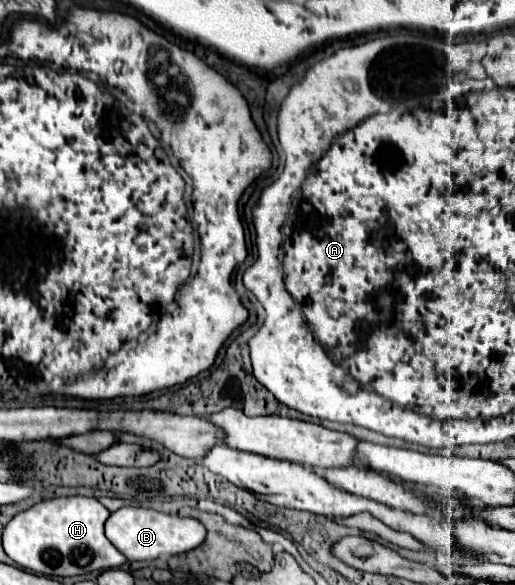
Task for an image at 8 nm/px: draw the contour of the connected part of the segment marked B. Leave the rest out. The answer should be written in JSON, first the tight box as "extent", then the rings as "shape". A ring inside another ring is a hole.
{"extent":[106,507,206,561],"shape":[[[122,507],[106,521],[106,537],[128,561],[152,561],[162,555],[178,555],[192,551],[206,539],[206,529],[196,519],[184,519],[178,515],[166,515],[144,507]]]}

